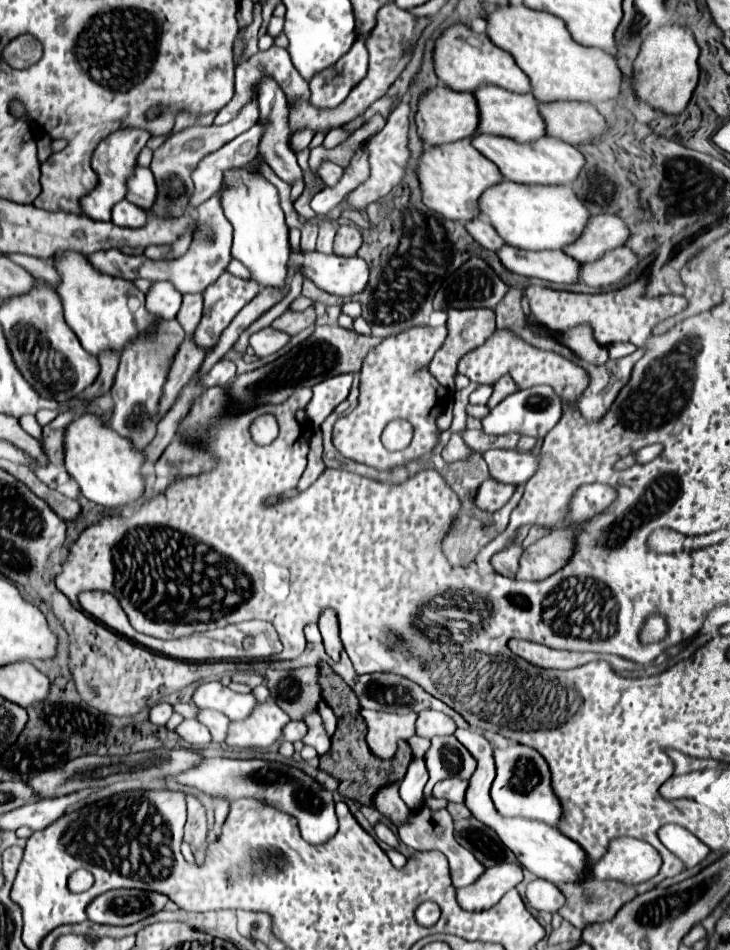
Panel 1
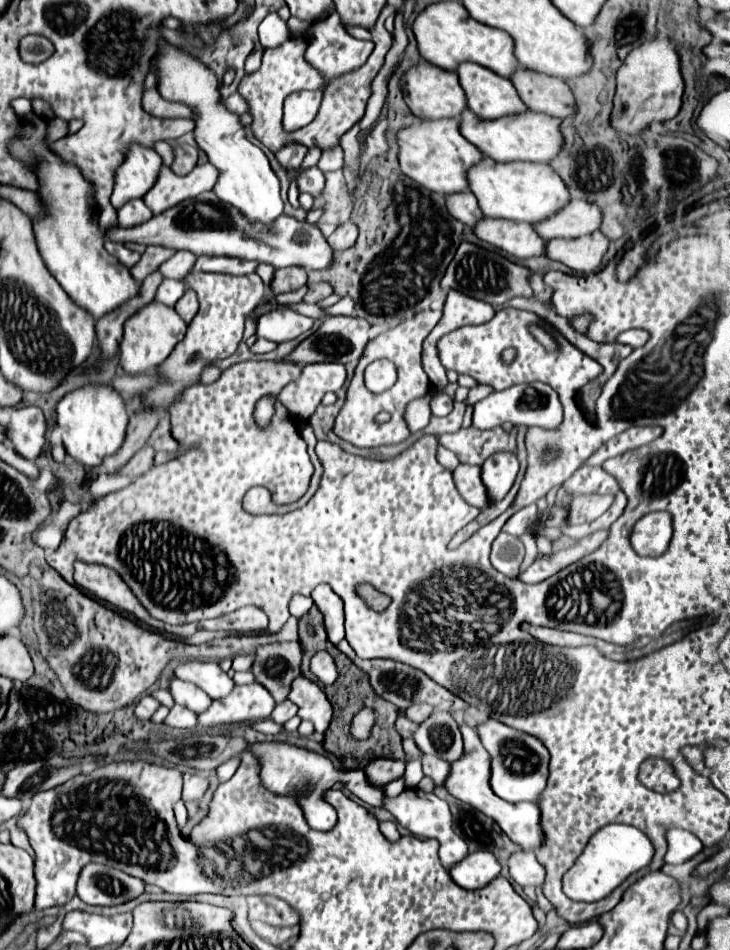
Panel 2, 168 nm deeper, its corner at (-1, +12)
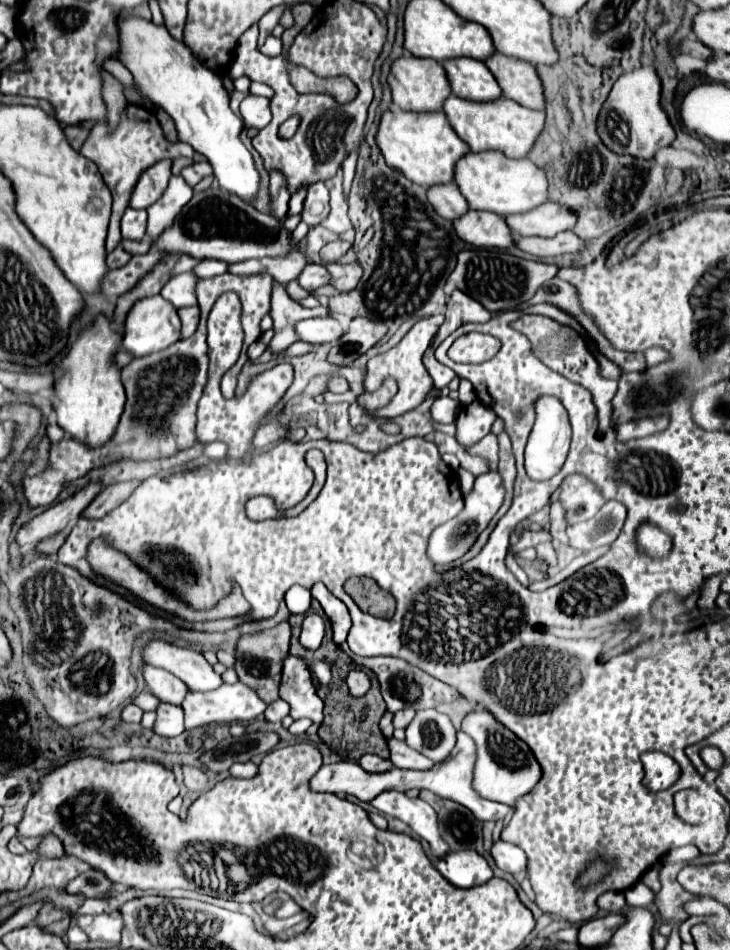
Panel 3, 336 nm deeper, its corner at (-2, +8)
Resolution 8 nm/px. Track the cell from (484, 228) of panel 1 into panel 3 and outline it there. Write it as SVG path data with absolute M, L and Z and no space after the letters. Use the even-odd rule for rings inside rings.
M442 184L428 188L428 200L436 208L436 212L446 220L456 220L470 210L466 198L462 196L456 184Z

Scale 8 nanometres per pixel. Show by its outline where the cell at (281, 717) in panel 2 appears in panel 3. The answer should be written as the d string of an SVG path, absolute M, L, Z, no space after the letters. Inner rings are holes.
M276 700L276 702L268 704L264 716L266 716L268 722L282 722L284 716L288 716L288 712L290 712L288 702L284 702L284 700Z

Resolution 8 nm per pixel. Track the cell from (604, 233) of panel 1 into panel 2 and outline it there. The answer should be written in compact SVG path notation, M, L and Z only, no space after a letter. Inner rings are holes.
M571 200L565 208L557 210L553 216L535 222L533 230L543 238L579 238L591 234L601 224L601 212L595 204L583 200Z

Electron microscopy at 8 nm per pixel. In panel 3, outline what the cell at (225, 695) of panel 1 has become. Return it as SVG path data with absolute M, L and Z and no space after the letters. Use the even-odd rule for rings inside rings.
M154 640L144 648L142 656L148 664L178 676L192 692L208 692L224 682L222 676L216 674L206 662L206 658L190 648L178 648L162 640Z

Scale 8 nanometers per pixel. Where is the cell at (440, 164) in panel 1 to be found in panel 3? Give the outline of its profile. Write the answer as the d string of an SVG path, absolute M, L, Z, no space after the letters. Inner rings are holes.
M392 108L382 116L376 142L390 168L400 170L408 180L426 188L454 182L456 162L470 152L470 148L452 130L444 112L418 114Z

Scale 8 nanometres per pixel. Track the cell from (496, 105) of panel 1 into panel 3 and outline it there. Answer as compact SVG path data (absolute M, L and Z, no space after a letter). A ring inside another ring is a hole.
M448 60L442 66L448 74L454 96L472 102L494 102L502 98L502 90L484 62Z

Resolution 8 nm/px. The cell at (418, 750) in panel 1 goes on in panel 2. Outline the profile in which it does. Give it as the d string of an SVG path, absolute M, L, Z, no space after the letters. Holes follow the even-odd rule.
M397 716L397 720L395 720L395 728L397 728L397 732L399 732L403 738L411 738L413 732L417 730L417 724L411 724L405 716Z

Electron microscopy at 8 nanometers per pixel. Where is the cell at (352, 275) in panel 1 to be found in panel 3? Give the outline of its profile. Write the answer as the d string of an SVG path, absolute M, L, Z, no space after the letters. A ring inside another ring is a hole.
M208 188L194 194L182 208L180 216L176 216L174 224L154 240L154 246L160 252L184 252L200 260L222 260L226 264L236 264L250 258L286 256L286 252L294 250L292 232L286 230L284 222L270 214L258 212L252 204L244 204L244 200L222 192L220 188Z

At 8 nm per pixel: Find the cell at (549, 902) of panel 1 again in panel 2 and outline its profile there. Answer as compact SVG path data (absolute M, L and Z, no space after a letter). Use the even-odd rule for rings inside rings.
M527 850L513 852L509 856L507 864L509 864L509 874L511 874L511 878L515 882L519 882L521 886L541 888L543 876L545 876L545 868L537 862L533 852L527 852Z

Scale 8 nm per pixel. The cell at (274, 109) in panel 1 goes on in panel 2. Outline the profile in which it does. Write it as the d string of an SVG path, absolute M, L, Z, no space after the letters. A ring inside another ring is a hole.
M317 166L309 168L307 172L303 172L303 174L299 176L299 190L311 194L313 198L321 196L323 186L325 186L325 176L323 176L323 172L321 172Z

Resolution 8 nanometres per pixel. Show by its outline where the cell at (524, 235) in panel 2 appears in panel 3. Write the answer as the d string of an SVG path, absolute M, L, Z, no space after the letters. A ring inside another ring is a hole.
M470 210L462 218L454 220L454 228L456 234L472 246L512 248L516 242L506 220L492 212Z

